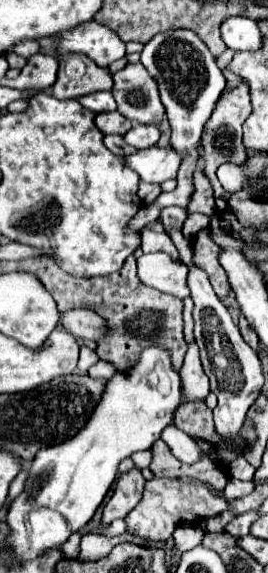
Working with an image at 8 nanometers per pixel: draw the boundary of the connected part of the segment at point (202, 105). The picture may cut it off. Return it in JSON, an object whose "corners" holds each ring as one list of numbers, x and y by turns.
{"corners":[[174,29,174,31,166,31,156,35,154,39,150,39,144,45,140,63,146,67,146,71,156,79,158,89,160,89,160,97,162,103,166,107,166,117,170,121,170,145,176,153,182,153,182,165,178,169,178,185,174,191,170,193,160,193,158,199,150,205,144,205,134,219,128,223,128,229,134,233,140,233,148,223,156,221,160,211,170,207,170,205,178,205,178,207,188,207,192,195,194,195,194,171,198,167,198,159,200,159,200,135,204,129,204,123,208,121,208,117,214,111,214,105,220,97,220,93,226,87,226,79,222,75,222,71,216,65,214,55,210,53,210,49,200,41,200,37,190,31,190,29]]}

